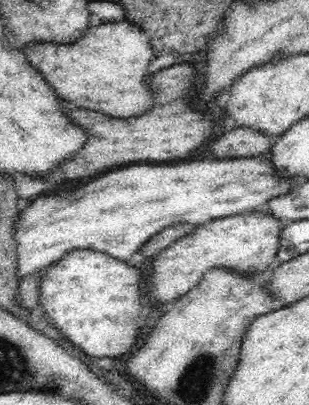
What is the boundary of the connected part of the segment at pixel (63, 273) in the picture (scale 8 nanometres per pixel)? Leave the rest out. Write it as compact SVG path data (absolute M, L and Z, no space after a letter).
M72 250L66 252L53 264L42 271L42 282L38 292L39 304L50 324L56 327L68 341L79 347L83 353L94 359L119 359L132 350L138 340L142 326L138 326L136 318L144 304L140 304L140 278L142 272L138 266L129 266L126 262L94 250Z

